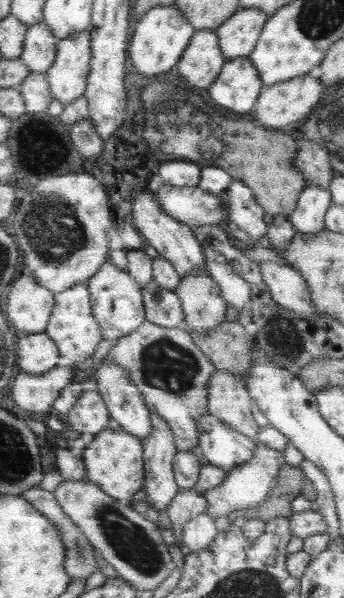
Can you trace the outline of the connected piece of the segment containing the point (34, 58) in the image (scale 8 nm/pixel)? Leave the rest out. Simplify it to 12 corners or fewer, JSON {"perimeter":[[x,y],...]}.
{"perimeter":[[44,21],[28,27],[20,58],[45,74],[58,38]]}

